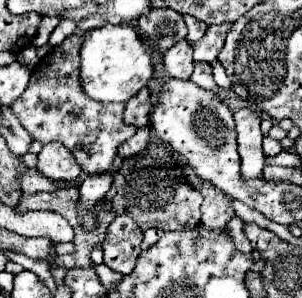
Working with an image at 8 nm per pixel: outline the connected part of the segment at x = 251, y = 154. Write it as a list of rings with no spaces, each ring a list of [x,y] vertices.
[[[242,108],[234,112],[236,132],[238,132],[238,154],[240,154],[240,176],[244,182],[260,178],[266,156],[262,152],[262,130],[260,116],[252,108]]]

